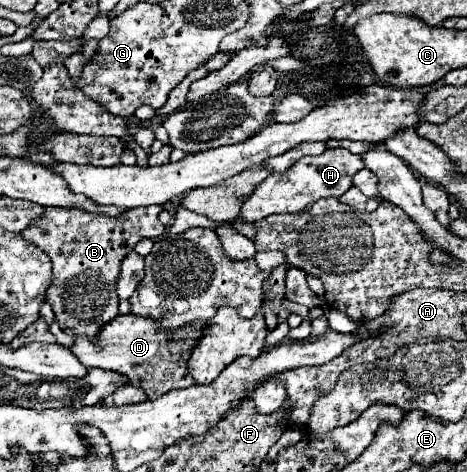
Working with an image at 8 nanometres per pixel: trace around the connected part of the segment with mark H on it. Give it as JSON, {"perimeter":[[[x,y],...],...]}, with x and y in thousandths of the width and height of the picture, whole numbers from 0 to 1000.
{"perimeter":[[[700,316],[692,328],[649,333],[615,362],[593,367],[593,379],[580,379],[576,371],[563,388],[555,388],[542,409],[520,426],[507,464],[525,472],[546,472],[580,451],[640,451],[687,417],[730,417],[756,396],[756,371],[777,354],[777,337],[739,316]]]}

